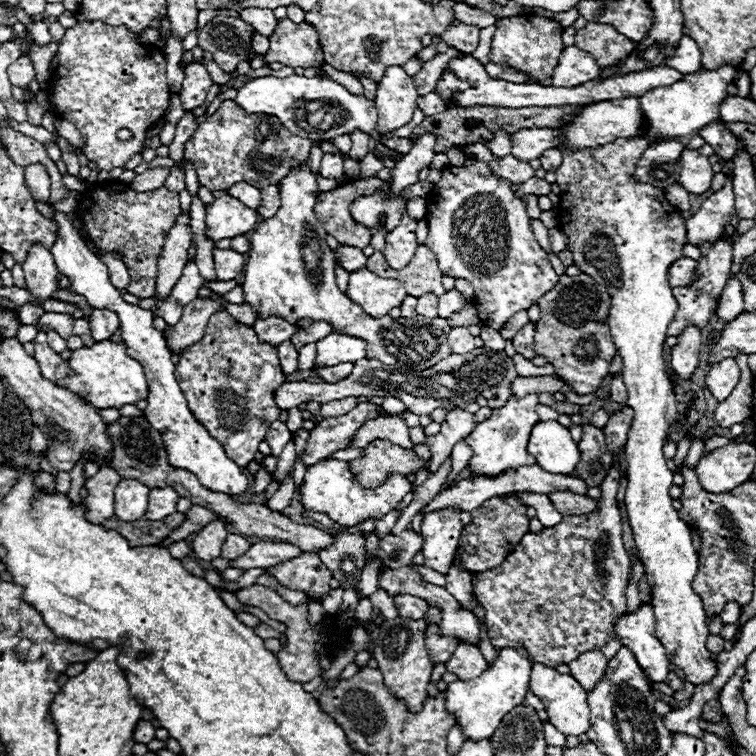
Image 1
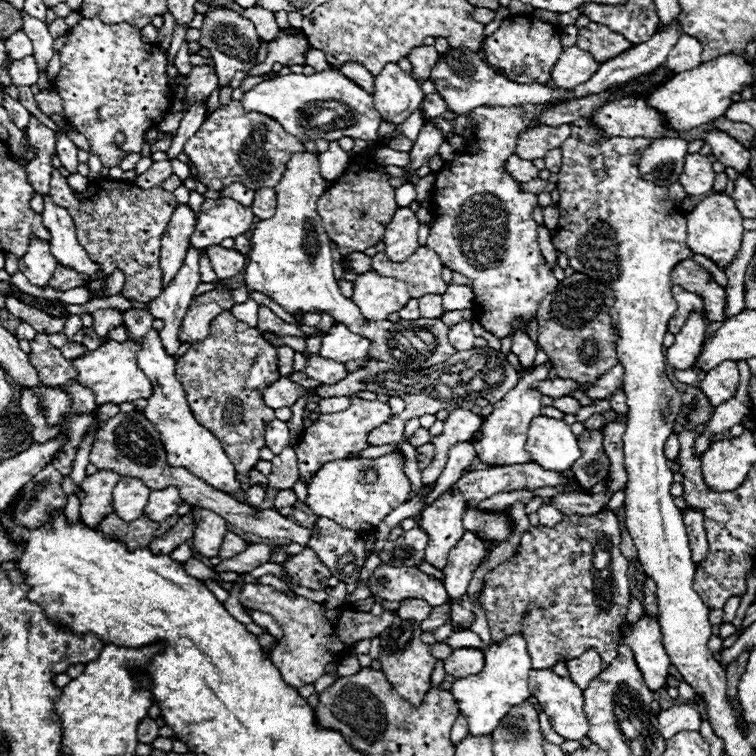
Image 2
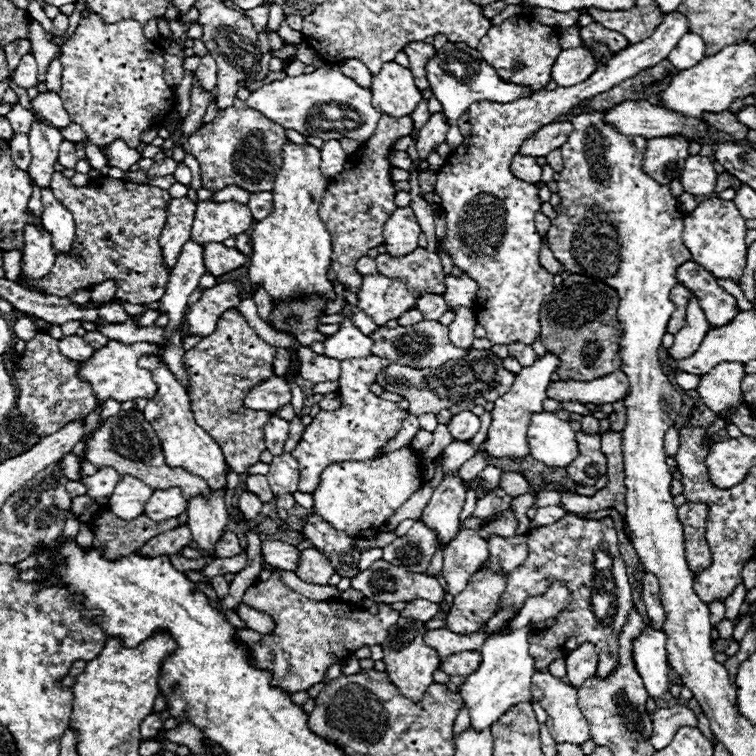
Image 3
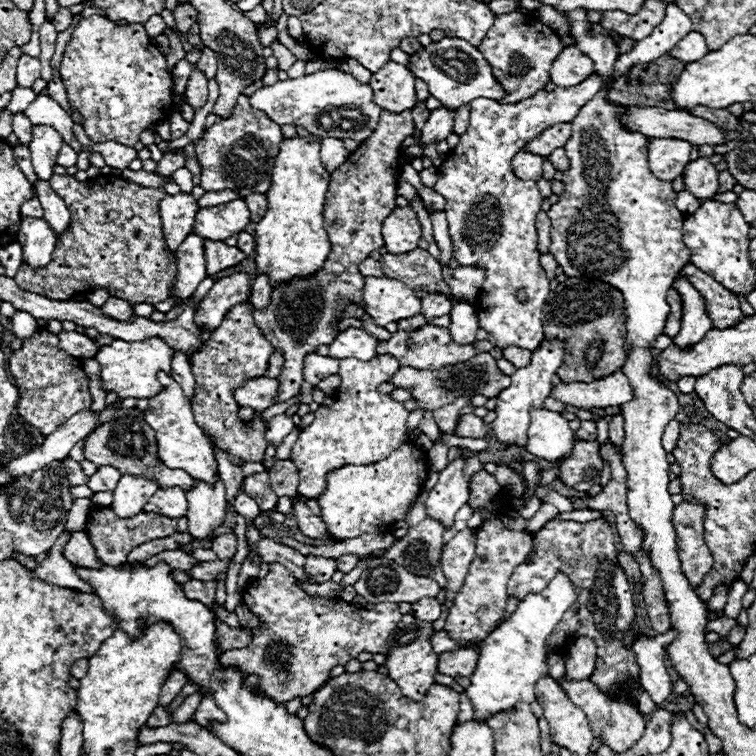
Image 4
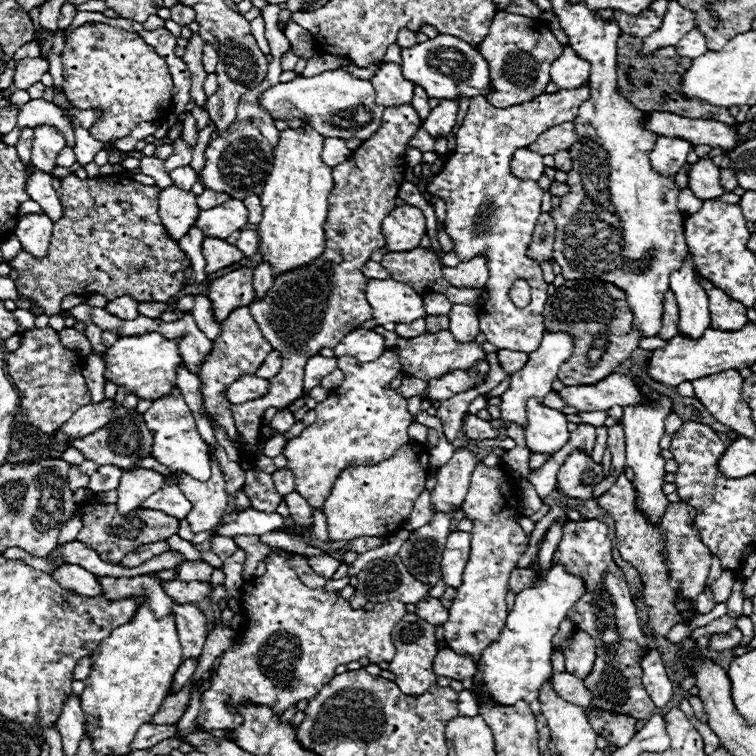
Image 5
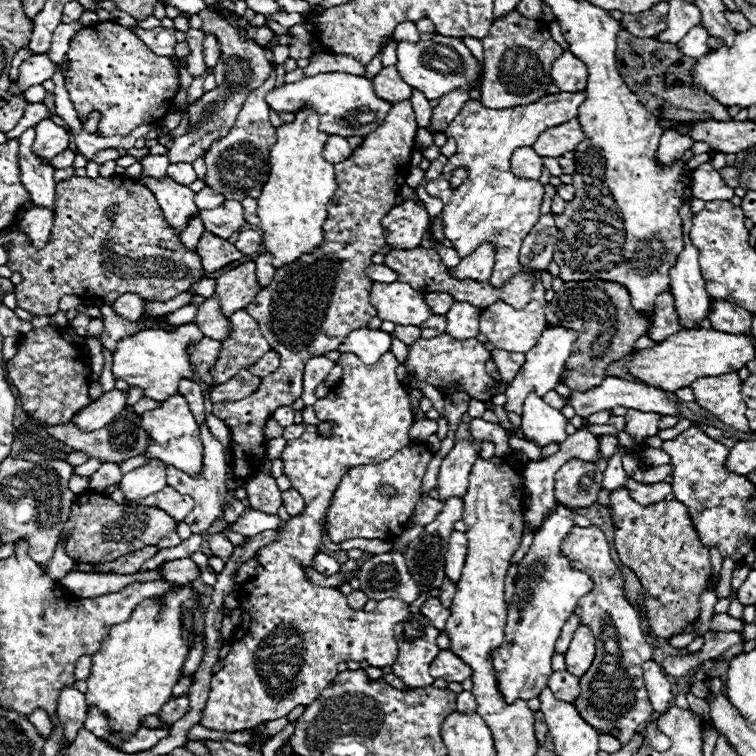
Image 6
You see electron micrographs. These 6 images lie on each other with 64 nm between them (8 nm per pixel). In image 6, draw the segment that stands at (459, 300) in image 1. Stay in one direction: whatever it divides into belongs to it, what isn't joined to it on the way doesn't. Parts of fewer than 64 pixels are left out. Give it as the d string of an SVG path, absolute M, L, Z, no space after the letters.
M480 244L470 256L462 258L462 264L452 268L456 278L470 278L470 280L488 280L496 262L496 246L494 244Z

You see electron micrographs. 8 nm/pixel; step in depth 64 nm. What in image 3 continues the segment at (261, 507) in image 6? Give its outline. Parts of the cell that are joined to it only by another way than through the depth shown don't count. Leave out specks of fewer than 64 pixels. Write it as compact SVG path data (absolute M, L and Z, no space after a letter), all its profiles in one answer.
M262 474L248 476L248 478L246 478L246 490L252 492L252 494L256 494L262 504L272 502L272 498L274 498L274 492L270 490L268 480L266 480L266 476L262 476Z

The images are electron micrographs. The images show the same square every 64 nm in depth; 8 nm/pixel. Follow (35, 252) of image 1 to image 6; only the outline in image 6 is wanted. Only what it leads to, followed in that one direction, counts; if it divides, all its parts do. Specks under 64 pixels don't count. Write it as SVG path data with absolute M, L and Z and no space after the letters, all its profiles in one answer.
M34 206L24 214L24 220L18 222L18 228L24 234L28 234L38 248L42 248L48 242L52 224L54 224L54 212L44 206Z

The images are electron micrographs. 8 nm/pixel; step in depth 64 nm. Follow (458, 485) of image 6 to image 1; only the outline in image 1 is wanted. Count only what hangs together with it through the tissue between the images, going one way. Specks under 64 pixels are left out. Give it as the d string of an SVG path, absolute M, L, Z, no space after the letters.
M442 508L440 512L424 514L420 534L426 538L422 554L428 568L440 574L448 572L462 536L462 528L460 510L456 508Z

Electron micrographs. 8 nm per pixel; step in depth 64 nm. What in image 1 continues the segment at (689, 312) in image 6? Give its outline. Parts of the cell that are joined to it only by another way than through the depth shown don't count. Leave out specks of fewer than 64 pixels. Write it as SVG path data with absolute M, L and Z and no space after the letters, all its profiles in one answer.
M688 326L678 336L678 344L672 346L670 366L674 370L674 380L688 380L698 368L698 358L702 350L702 330L698 326Z

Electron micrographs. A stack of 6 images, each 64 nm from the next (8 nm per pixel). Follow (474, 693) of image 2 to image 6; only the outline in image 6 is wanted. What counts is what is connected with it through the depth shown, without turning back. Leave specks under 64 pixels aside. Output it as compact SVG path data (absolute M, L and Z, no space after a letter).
M558 506L554 514L550 514L538 532L534 532L534 540L526 556L518 562L518 576L516 592L512 602L508 604L508 622L504 632L504 646L500 646L492 654L498 688L504 694L504 700L530 700L538 698L542 688L548 684L552 674L552 656L556 640L560 636L562 626L574 614L578 600L594 588L594 582L588 574L574 570L570 560L562 556L562 540L574 528L574 512Z

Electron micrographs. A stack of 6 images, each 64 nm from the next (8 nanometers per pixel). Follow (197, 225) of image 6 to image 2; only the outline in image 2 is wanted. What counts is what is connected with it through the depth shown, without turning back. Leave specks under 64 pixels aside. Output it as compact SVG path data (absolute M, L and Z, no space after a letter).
M188 246L186 258L176 272L174 280L162 290L162 294L150 302L152 314L156 318L164 320L164 328L160 330L160 340L168 356L174 358L174 354L180 348L180 322L186 316L186 310L194 298L194 290L200 284L200 250Z

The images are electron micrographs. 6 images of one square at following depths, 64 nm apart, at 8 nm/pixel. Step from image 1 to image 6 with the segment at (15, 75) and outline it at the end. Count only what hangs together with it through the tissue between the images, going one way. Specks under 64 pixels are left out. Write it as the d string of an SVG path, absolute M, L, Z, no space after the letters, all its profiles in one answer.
M48 54L30 56L20 66L20 78L16 86L24 92L28 90L28 86L36 86L36 84L42 84L44 80L50 80L54 72L56 72L56 64L48 58Z

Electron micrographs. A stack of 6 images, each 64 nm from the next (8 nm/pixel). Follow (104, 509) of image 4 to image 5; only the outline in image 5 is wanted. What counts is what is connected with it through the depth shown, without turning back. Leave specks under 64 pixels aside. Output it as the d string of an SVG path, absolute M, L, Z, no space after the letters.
M96 496L82 502L80 514L82 514L82 518L80 518L82 528L76 536L76 540L86 544L104 562L110 562L110 564L118 564L128 552L132 552L144 544L166 540L168 536L176 534L176 530L178 530L178 520L172 520L172 516L168 516L164 512L156 512L156 510L148 510L148 508L136 508L136 510L122 516L118 512L116 504L104 504Z

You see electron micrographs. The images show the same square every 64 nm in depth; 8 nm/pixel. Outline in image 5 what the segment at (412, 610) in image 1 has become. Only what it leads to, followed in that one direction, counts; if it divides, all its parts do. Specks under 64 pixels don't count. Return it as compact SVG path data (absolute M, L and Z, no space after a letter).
M424 598L416 604L416 614L428 620L432 626L442 626L448 620L448 610L440 604L438 598Z

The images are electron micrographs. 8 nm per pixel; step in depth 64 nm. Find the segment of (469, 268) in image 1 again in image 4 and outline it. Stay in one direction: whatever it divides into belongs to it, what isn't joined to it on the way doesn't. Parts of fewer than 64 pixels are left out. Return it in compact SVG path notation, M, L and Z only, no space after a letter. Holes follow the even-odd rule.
M668 4L664 20L656 26L656 32L652 36L646 36L632 48L632 52L618 56L616 68L614 68L614 78L618 78L622 72L626 72L632 64L644 64L660 58L664 52L672 50L688 32L692 30L692 20L690 16L680 10L676 4ZM590 76L584 84L576 88L556 88L554 92L540 90L536 96L516 102L516 104L498 104L490 98L476 98L470 102L470 122L464 134L460 134L458 146L448 154L444 164L438 168L438 180L432 190L436 190L446 200L446 220L448 230L454 246L454 258L460 266L482 266L486 270L484 288L478 294L476 312L480 328L488 332L488 342L498 348L518 346L524 350L536 350L544 340L544 326L542 326L542 308L550 292L550 280L546 278L536 252L536 216L540 212L542 194L536 182L522 182L512 174L510 162L518 150L522 150L530 140L534 140L540 132L554 124L572 122L580 108L592 100L592 96L600 90L600 78ZM524 286L528 294L528 302L520 304L516 300L516 288Z

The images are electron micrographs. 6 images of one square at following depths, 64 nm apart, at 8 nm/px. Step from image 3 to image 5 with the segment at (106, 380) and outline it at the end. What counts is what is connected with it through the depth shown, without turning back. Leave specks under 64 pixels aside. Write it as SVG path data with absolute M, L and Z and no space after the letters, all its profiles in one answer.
M158 332L118 338L104 356L104 364L106 364L104 376L118 386L120 384L126 386L128 392L134 392L146 400L158 400L162 396L168 396L176 388L176 368L182 364L178 342L180 342L178 338L168 340Z

